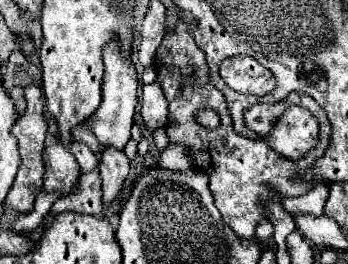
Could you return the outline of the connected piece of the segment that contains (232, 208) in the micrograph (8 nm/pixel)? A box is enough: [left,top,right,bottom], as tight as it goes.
[155,21,331,239]

